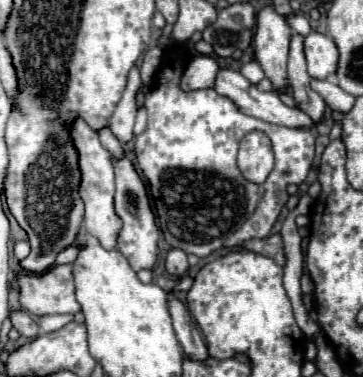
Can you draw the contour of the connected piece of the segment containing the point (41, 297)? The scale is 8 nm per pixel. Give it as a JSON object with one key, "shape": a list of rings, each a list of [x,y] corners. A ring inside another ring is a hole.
{"shape":[[[54,265],[46,273],[18,275],[20,305],[24,311],[42,317],[52,313],[78,313],[80,305],[74,297],[72,265]]]}

